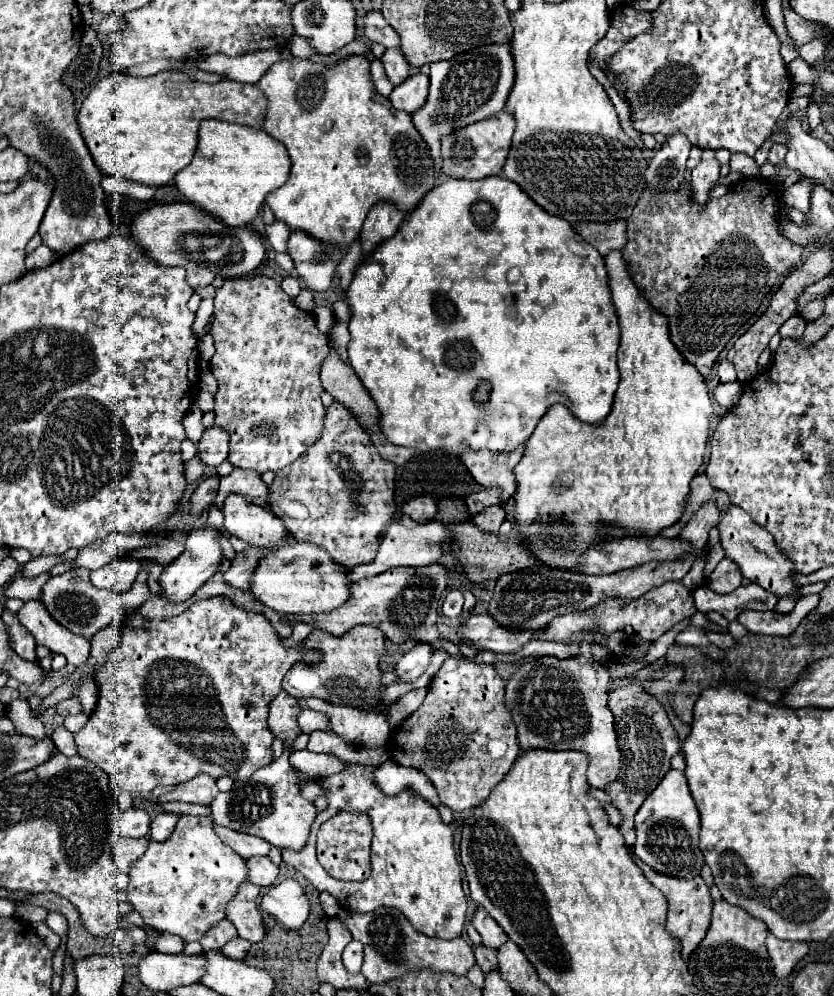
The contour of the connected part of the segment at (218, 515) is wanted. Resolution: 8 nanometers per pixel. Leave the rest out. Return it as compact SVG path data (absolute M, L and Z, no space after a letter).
M210 506L210 508L208 508L208 528L214 526L214 528L220 528L220 532L224 532L222 524L224 524L222 512L220 512L216 506Z

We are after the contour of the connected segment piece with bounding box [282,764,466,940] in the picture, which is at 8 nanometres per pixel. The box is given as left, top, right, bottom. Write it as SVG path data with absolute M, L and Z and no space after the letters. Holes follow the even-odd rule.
M346 764L344 772L310 780L300 788L302 796L310 802L314 802L318 796L326 796L328 808L318 812L310 830L310 838L300 852L282 850L284 862L302 872L318 890L326 890L336 896L342 908L352 912L372 912L378 906L392 906L402 910L412 926L426 936L444 940L458 938L466 920L466 896L462 890L462 874L454 852L452 830L442 822L438 810L420 796L414 796L412 792L384 796L372 782L372 770L374 768L370 766ZM342 810L362 810L370 816L374 826L372 874L364 882L336 880L328 876L316 860L316 832L320 824Z

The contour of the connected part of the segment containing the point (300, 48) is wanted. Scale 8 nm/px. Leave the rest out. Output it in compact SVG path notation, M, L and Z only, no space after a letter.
M295 34L292 36L288 44L288 49L293 56L300 58L312 58L317 55L304 38Z

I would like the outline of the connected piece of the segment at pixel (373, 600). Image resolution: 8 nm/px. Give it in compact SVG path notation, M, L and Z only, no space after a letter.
M440 564L422 568L392 568L374 578L364 578L350 584L350 598L346 604L336 608L336 612L326 612L324 616L286 616L286 620L288 624L310 624L332 636L340 636L358 624L370 624L380 628L394 644L402 644L406 640L434 644L440 640L440 634L436 632L436 608L446 584L448 570Z

